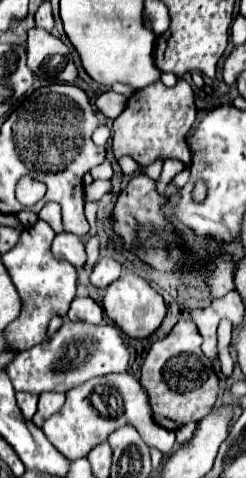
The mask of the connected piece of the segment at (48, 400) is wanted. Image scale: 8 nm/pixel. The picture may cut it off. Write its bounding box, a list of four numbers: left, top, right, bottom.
[33,392,65,428]

